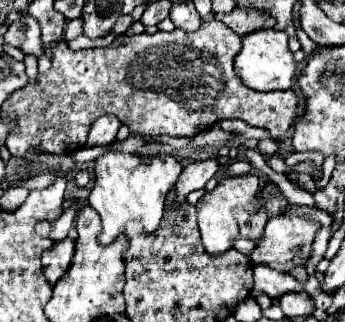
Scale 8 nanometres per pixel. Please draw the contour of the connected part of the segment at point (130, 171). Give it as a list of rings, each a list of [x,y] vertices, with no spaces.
[[[108,153],[96,159],[96,183],[88,195],[88,203],[98,211],[102,219],[102,235],[98,241],[108,245],[116,241],[128,221],[142,221],[144,233],[154,233],[160,227],[162,211],[168,191],[178,181],[182,165],[172,155],[140,157],[130,153]]]

